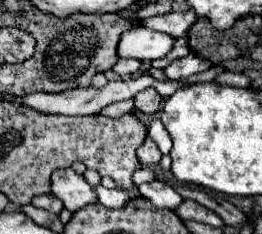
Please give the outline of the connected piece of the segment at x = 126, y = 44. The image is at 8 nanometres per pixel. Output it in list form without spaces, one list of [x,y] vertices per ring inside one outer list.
[[[137,27],[121,35],[117,53],[119,57],[135,57],[141,61],[153,61],[165,57],[175,45],[175,37],[159,33],[147,27]]]

